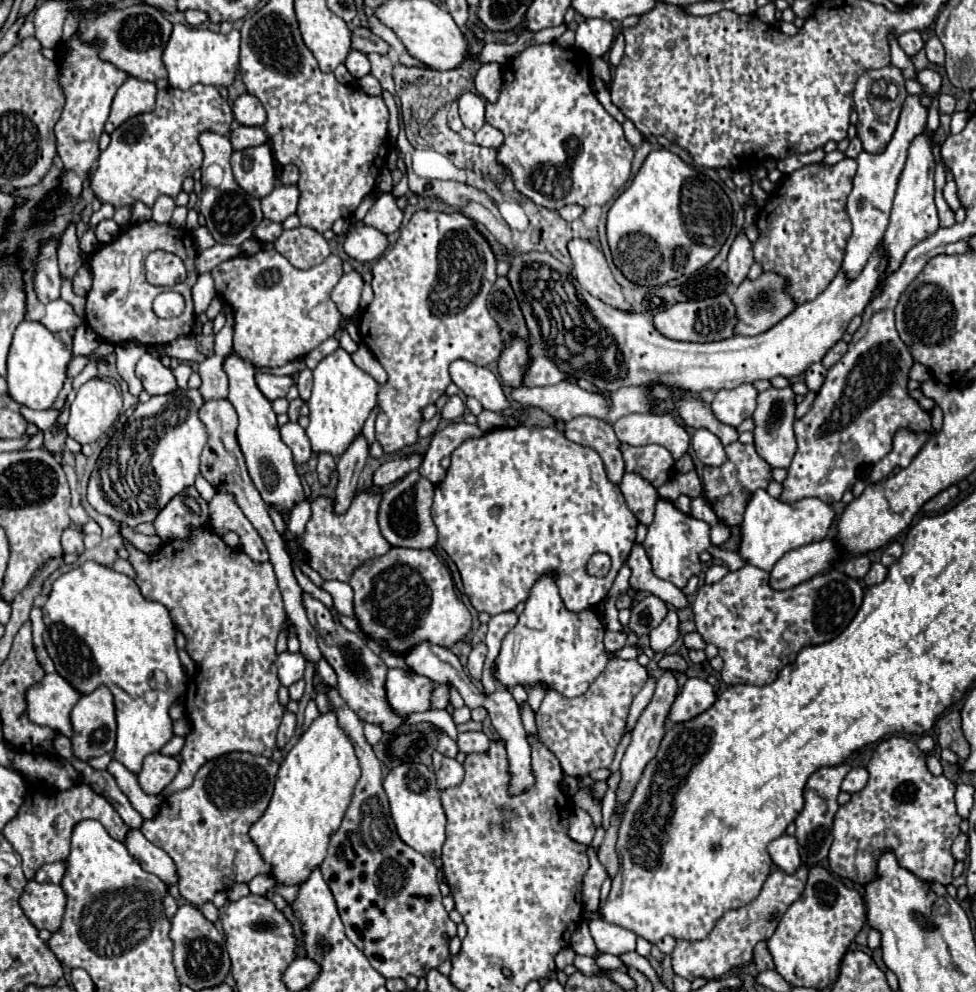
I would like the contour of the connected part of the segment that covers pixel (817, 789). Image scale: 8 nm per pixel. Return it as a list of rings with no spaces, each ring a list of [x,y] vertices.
[[[837,764],[837,766],[827,766],[827,768],[819,768],[817,772],[813,772],[805,784],[803,790],[803,798],[805,798],[805,808],[801,810],[801,814],[795,818],[795,838],[799,842],[799,854],[803,864],[807,866],[817,866],[827,858],[829,846],[831,846],[831,830],[833,830],[833,816],[839,808],[837,804],[837,794],[841,790],[841,782],[847,776],[847,772],[851,770],[849,764]]]

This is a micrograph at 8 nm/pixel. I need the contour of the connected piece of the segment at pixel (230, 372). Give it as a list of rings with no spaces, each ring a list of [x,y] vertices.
[[[231,352],[225,362],[223,370],[229,376],[229,396],[227,400],[235,406],[239,414],[239,428],[237,428],[237,440],[243,450],[243,456],[247,460],[247,470],[249,476],[259,490],[263,502],[277,512],[289,514],[297,502],[305,500],[301,478],[295,470],[295,462],[291,456],[291,450],[279,436],[279,426],[277,426],[277,416],[271,408],[271,402],[261,394],[261,390],[255,384],[255,368],[235,352]]]

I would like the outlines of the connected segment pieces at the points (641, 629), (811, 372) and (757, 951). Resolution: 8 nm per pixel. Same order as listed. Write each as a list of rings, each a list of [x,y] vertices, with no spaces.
[[[647,596],[631,606],[631,620],[627,628],[637,636],[647,636],[657,622],[661,622],[661,616],[667,616],[665,602],[657,596]]]
[[[813,364],[805,372],[805,384],[807,384],[807,388],[813,390],[813,392],[817,392],[821,388],[821,384],[825,382],[825,374],[827,374],[827,370],[821,364]]]
[[[759,942],[755,948],[753,948],[753,962],[755,962],[755,968],[757,970],[773,970],[773,960],[771,960],[771,954],[767,952],[767,944],[765,942]]]

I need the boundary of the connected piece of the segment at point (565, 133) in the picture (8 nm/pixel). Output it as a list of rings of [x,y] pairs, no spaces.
[[[535,44],[535,46],[527,46],[521,54],[517,54],[515,58],[511,58],[505,66],[503,66],[503,84],[499,90],[499,98],[495,102],[485,100],[485,122],[495,126],[497,130],[503,132],[503,144],[497,148],[497,164],[505,170],[509,170],[515,188],[529,200],[533,200],[537,206],[549,208],[549,210],[559,210],[567,204],[579,204],[579,206],[603,206],[605,202],[609,202],[629,180],[631,174],[631,160],[633,160],[633,146],[625,140],[623,136],[623,128],[621,124],[601,106],[601,102],[595,98],[595,92],[591,88],[591,70],[589,70],[589,58],[583,56],[583,52],[579,52],[577,48],[561,48],[559,44]]]

